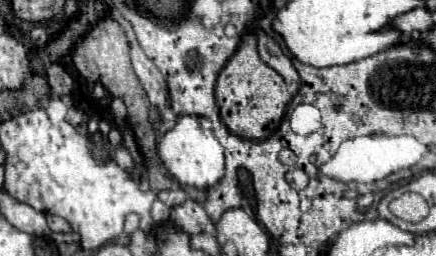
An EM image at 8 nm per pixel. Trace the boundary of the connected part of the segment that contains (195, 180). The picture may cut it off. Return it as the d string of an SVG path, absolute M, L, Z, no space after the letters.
M179 116L177 124L163 134L159 140L159 158L163 160L165 168L185 186L205 188L213 186L223 176L223 148L209 126L201 122L201 118L191 116Z

